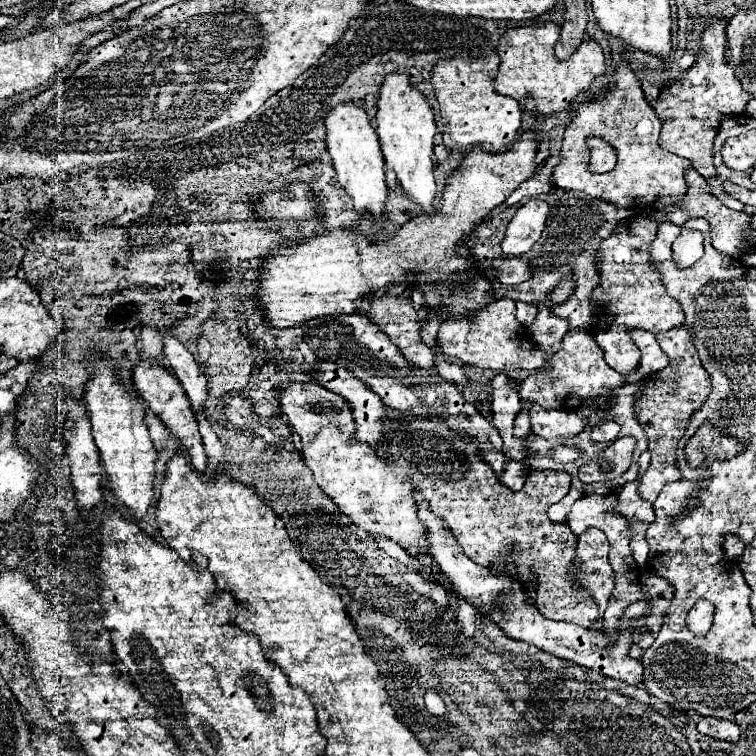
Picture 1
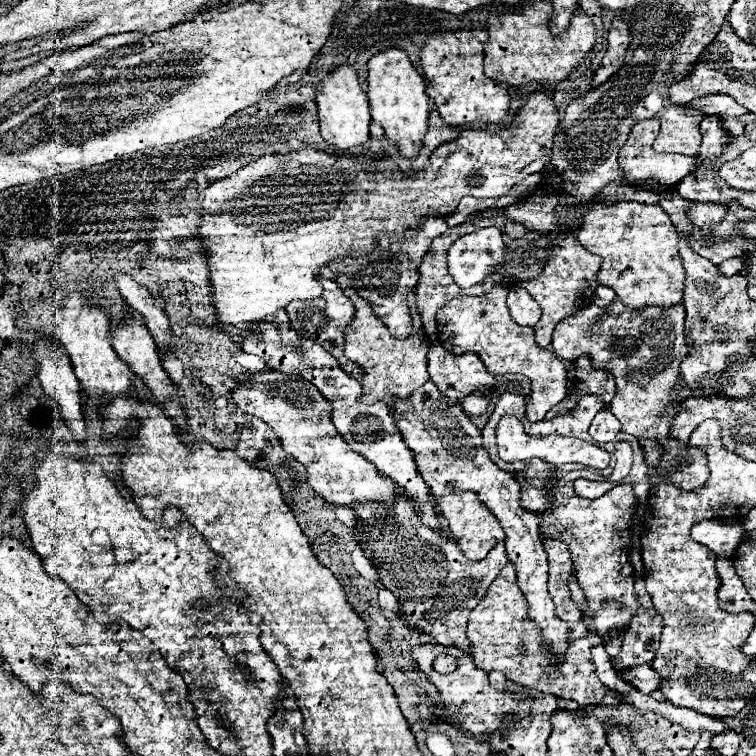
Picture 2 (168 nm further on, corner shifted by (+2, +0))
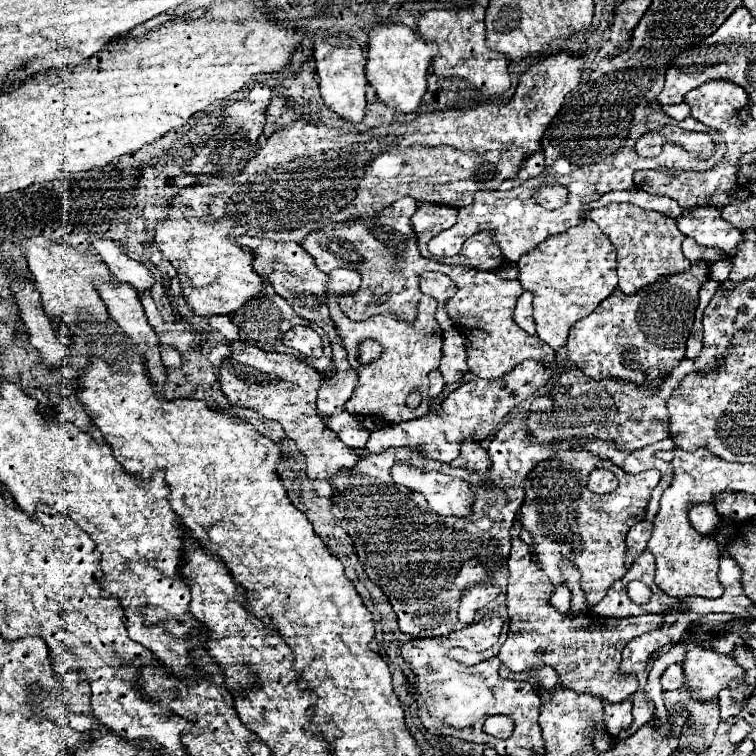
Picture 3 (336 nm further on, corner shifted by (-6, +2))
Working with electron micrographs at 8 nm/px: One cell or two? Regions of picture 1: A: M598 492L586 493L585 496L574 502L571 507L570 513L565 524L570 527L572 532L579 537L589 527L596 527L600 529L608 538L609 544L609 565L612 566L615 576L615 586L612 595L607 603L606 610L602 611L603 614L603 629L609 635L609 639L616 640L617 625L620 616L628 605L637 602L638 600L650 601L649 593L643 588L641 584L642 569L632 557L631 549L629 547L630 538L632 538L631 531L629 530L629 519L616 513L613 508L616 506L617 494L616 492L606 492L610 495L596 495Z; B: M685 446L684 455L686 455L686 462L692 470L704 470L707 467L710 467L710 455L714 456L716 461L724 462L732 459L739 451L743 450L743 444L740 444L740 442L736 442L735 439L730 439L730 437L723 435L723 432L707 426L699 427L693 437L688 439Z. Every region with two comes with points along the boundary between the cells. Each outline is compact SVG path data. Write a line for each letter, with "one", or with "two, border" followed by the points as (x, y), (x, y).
A: one
B: one

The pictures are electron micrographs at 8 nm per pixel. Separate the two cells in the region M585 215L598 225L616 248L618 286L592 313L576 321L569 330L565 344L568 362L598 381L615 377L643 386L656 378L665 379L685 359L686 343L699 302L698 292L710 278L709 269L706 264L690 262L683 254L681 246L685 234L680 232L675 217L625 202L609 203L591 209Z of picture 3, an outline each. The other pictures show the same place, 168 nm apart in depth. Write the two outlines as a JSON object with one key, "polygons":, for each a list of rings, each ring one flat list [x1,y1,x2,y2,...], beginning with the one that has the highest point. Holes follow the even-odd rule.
{"polygons":[[[625,202,609,203,591,209,585,215,587,219,598,225,600,231,608,237,616,248,617,288,621,289,626,295,634,295,640,289,657,283,671,276,671,274,688,271,694,264,683,254,681,246,685,234,680,232,675,217]],[[694,263,688,271,671,274,634,295,626,295,617,288,610,293,600,305,587,317,576,321,568,332,565,344,568,362,578,368,581,373,601,381,607,377,615,377,636,386,646,385,656,378,665,379,686,356,686,343,692,331,695,311,698,306,700,286,709,276,706,264]]]}

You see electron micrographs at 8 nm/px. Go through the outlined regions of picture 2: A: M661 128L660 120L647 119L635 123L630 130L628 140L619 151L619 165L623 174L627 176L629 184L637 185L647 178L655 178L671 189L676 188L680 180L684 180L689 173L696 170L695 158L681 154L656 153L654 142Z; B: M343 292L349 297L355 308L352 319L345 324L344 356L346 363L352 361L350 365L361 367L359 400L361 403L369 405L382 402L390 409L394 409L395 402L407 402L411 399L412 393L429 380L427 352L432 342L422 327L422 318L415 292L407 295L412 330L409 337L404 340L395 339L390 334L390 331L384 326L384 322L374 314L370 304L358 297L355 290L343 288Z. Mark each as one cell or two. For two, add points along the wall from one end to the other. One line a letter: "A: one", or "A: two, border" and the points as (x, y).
A: one
B: one

